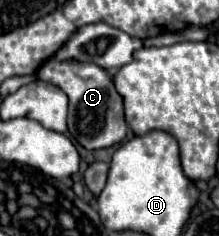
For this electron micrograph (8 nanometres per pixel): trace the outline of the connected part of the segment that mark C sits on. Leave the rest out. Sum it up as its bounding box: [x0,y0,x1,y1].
[38,61,128,149]

